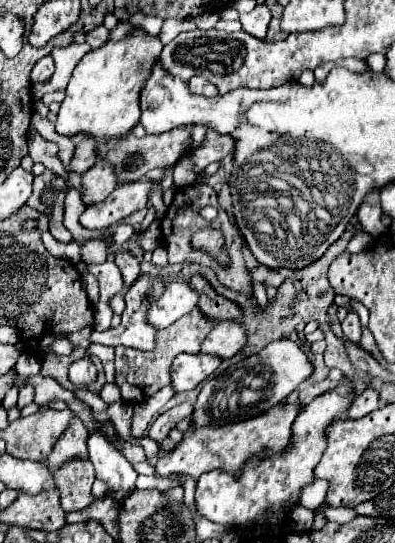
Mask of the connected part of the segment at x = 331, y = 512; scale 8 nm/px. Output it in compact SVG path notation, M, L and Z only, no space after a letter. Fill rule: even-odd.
M328 507L324 509L324 515L329 521L343 525L352 521L357 516L357 513L350 507Z

